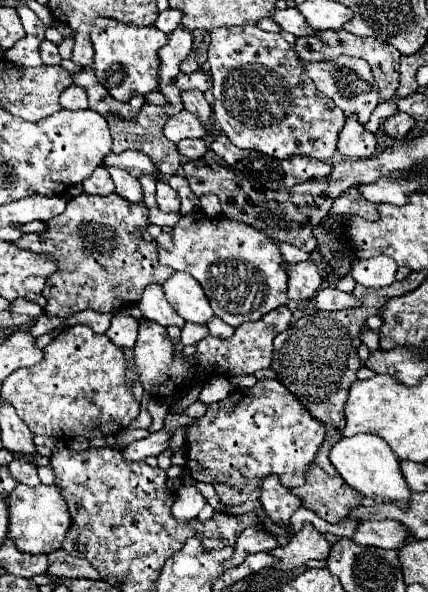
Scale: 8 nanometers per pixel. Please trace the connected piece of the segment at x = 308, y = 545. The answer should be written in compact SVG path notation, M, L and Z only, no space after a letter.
M305 523L303 529L295 533L287 545L275 547L271 555L279 559L279 563L275 565L277 569L289 571L305 565L311 559L327 559L329 543L313 525Z

